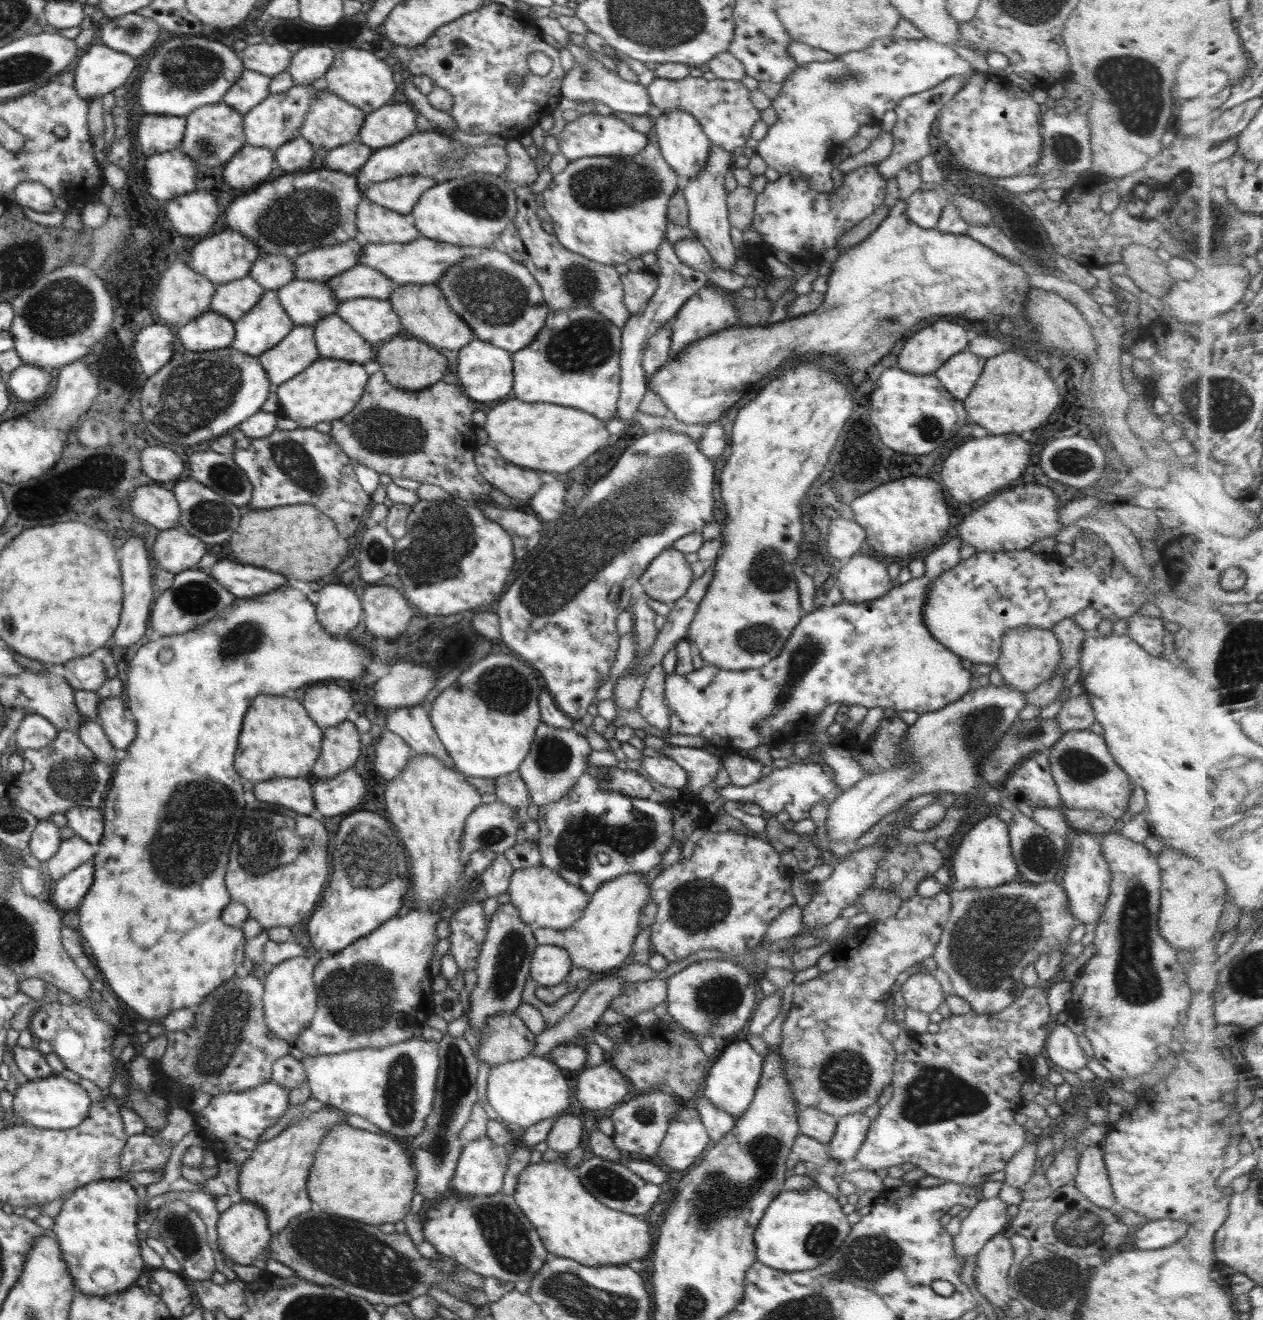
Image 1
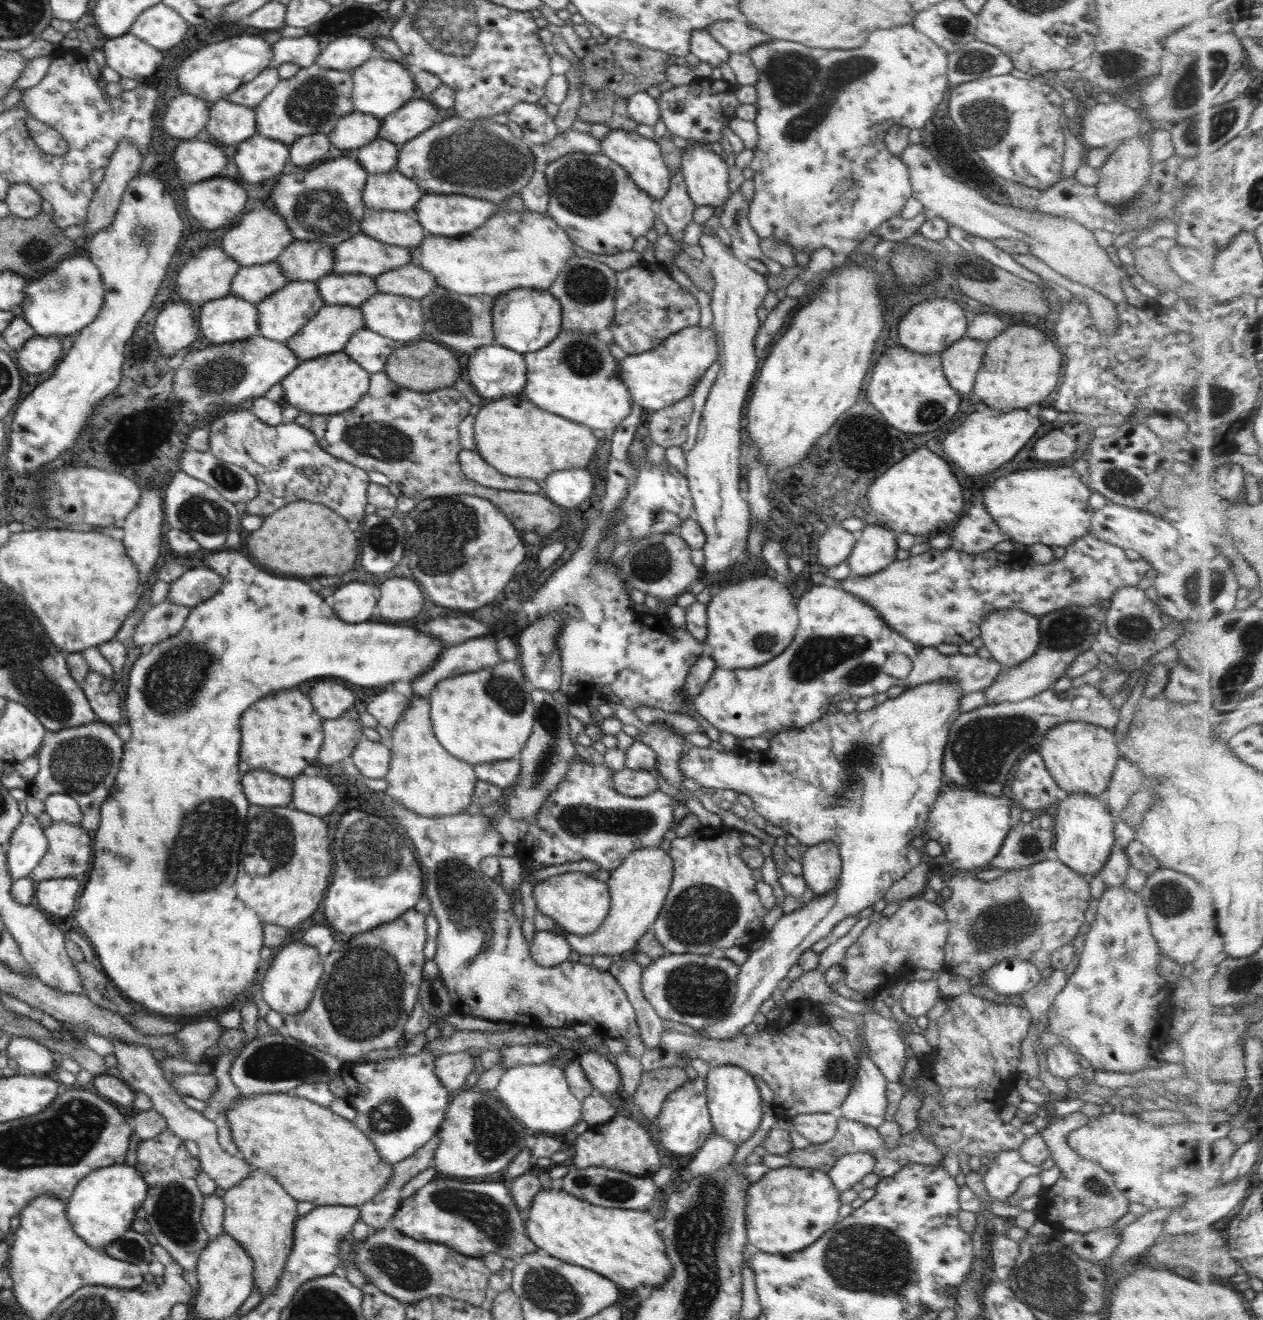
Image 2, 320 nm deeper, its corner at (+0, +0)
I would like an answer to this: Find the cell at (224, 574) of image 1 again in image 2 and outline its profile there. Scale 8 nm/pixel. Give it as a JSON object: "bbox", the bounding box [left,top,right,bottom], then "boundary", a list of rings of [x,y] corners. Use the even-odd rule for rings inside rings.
{"bbox":[167,566,223,606],"boundary":[[[207,566],[192,567],[170,583],[167,600],[182,606],[196,606],[217,593],[223,578]]]}

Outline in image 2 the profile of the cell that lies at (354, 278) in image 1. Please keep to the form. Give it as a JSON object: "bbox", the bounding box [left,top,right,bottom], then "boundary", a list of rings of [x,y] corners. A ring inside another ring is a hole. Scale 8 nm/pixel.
{"bbox":[374,263,437,301],"boundary":[[[408,263],[374,277],[374,286],[382,294],[396,294],[420,301],[432,294],[437,284],[426,270]]]}

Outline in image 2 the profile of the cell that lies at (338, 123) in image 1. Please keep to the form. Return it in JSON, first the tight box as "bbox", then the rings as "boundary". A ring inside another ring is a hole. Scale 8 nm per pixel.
{"bbox":[327,110,381,152],"boundary":[[[354,110],[339,118],[327,135],[336,148],[355,152],[376,139],[380,127],[381,119]]]}

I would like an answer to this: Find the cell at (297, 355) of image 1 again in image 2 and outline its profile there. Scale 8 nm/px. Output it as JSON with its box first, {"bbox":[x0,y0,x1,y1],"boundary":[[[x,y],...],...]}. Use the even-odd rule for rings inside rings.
{"bbox":[286,305,364,362],"boundary":[[[325,305],[302,327],[299,334],[294,334],[294,337],[286,342],[286,346],[296,354],[299,362],[310,360],[323,354],[342,351],[352,334],[364,326],[364,317],[358,307]]]}

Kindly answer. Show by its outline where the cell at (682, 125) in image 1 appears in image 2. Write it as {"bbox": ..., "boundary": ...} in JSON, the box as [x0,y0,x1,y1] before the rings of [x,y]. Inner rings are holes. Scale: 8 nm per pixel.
{"bbox":[681,143,729,207],"boundary":[[[704,143],[689,145],[681,156],[681,171],[687,186],[689,197],[696,207],[698,206],[722,206],[729,197],[728,167],[725,158],[712,151],[710,144]]]}

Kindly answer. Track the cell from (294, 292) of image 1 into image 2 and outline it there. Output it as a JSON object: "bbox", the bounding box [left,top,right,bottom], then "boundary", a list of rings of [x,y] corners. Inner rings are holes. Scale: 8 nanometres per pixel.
{"bbox":[316,274,378,307],"boundary":[[[328,274],[316,282],[316,288],[326,306],[362,307],[378,293],[374,277],[356,274]]]}

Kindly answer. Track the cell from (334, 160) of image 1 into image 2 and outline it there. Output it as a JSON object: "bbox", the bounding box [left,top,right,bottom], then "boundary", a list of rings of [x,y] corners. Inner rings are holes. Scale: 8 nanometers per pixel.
{"bbox":[352,137,399,174],"boundary":[[[377,137],[353,152],[352,158],[359,162],[367,174],[386,173],[397,170],[399,147],[399,145]]]}

